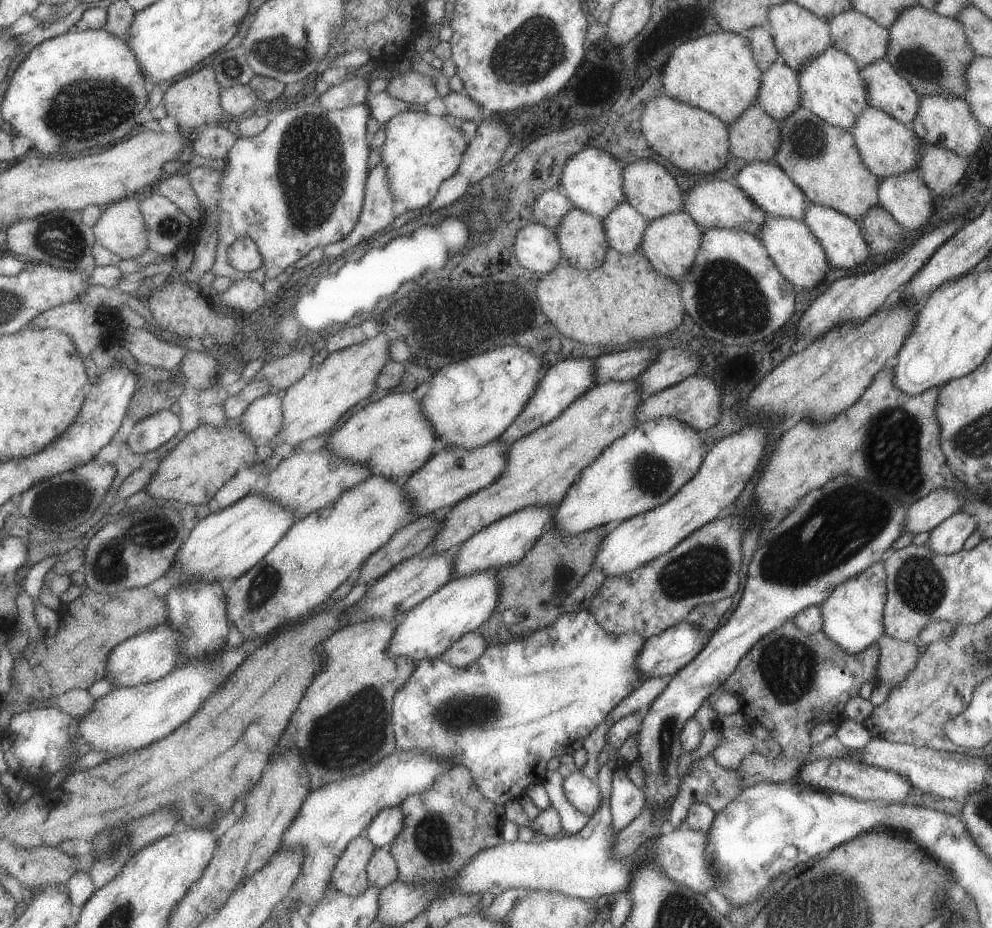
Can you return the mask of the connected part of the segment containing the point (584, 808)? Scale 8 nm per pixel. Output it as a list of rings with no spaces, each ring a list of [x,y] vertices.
[[[575,770],[571,776],[564,779],[564,784],[569,801],[587,815],[588,819],[591,818],[601,801],[595,779],[589,780],[581,770]]]

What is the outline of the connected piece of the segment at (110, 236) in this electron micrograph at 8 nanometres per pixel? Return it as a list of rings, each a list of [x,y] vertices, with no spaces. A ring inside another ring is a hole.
[[[141,195],[109,205],[95,224],[96,242],[123,259],[139,258],[149,249],[149,228],[141,209]]]

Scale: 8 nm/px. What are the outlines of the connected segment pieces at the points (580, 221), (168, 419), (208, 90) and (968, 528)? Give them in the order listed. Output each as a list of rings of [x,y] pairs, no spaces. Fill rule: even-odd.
[[[576,208],[571,210],[556,229],[562,245],[564,263],[579,270],[591,271],[603,264],[609,243],[602,220]]]
[[[161,410],[161,412],[139,422],[130,437],[128,444],[138,454],[157,450],[165,446],[169,440],[173,440],[183,429],[183,422],[173,410]]]
[[[207,66],[207,68],[204,67],[195,74],[179,80],[170,90],[165,92],[162,103],[166,115],[173,118],[178,129],[183,130],[187,139],[189,135],[193,136],[199,129],[216,124],[227,117],[222,106],[222,90],[215,68]]]
[[[957,511],[927,533],[925,545],[935,554],[954,554],[963,549],[965,540],[975,530],[975,518]]]

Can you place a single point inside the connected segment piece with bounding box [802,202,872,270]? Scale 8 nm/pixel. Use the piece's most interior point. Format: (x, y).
(839, 236)

